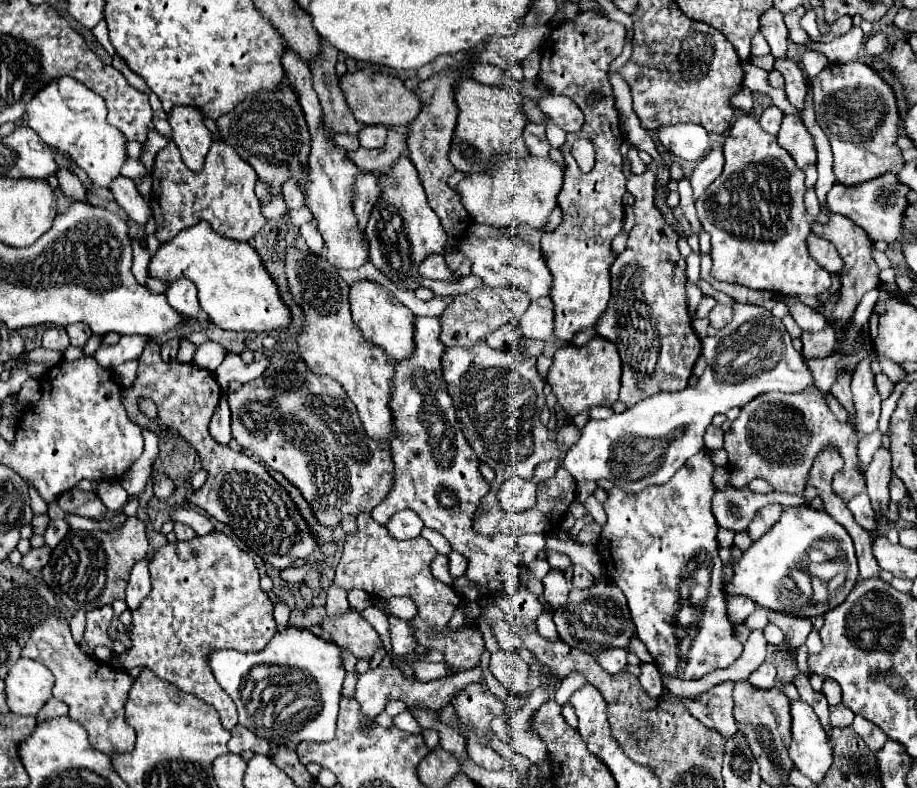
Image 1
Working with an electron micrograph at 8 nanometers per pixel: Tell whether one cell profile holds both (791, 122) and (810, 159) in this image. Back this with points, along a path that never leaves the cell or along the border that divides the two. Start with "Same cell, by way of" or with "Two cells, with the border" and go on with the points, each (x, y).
Same cell, by way of (802, 138)

